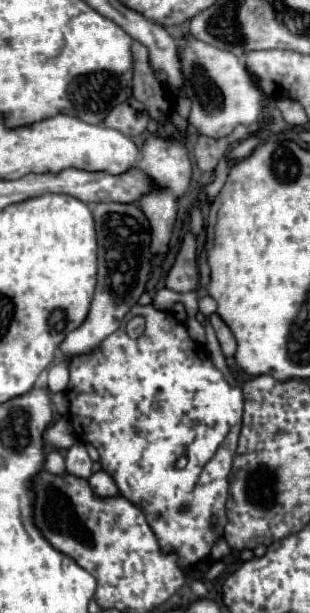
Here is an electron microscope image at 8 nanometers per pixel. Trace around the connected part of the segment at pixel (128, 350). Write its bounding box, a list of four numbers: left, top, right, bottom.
[65,305,243,569]

